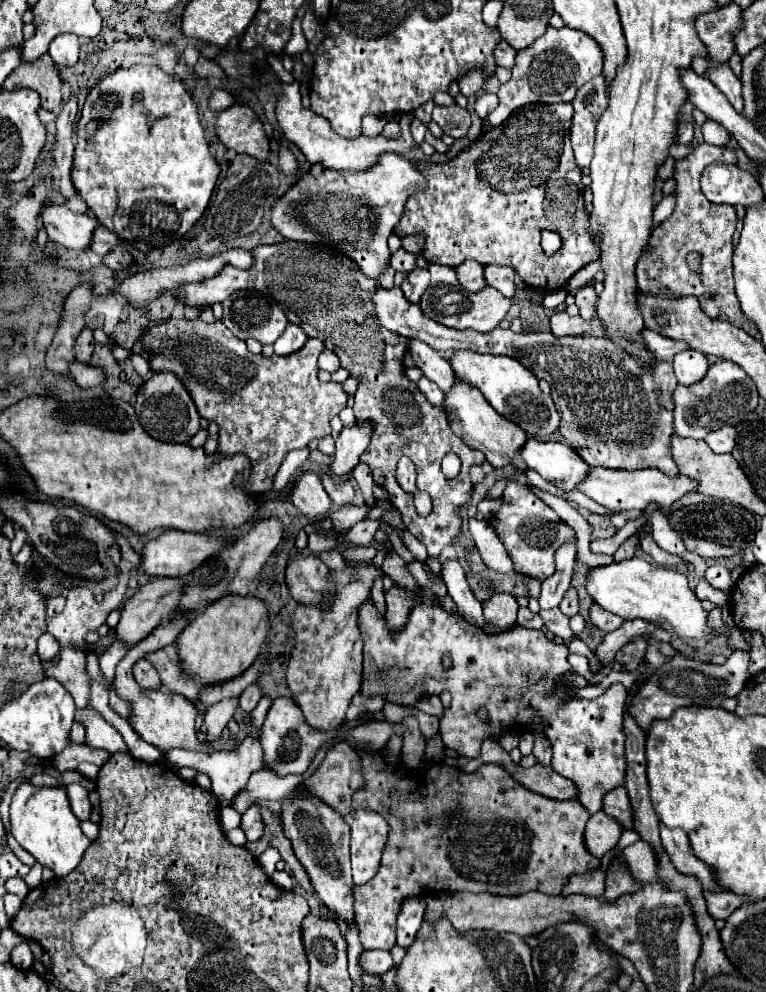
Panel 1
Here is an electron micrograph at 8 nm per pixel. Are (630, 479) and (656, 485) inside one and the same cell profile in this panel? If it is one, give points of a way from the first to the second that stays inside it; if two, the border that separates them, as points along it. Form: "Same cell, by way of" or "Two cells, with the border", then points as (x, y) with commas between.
Same cell, by way of (644, 482)

